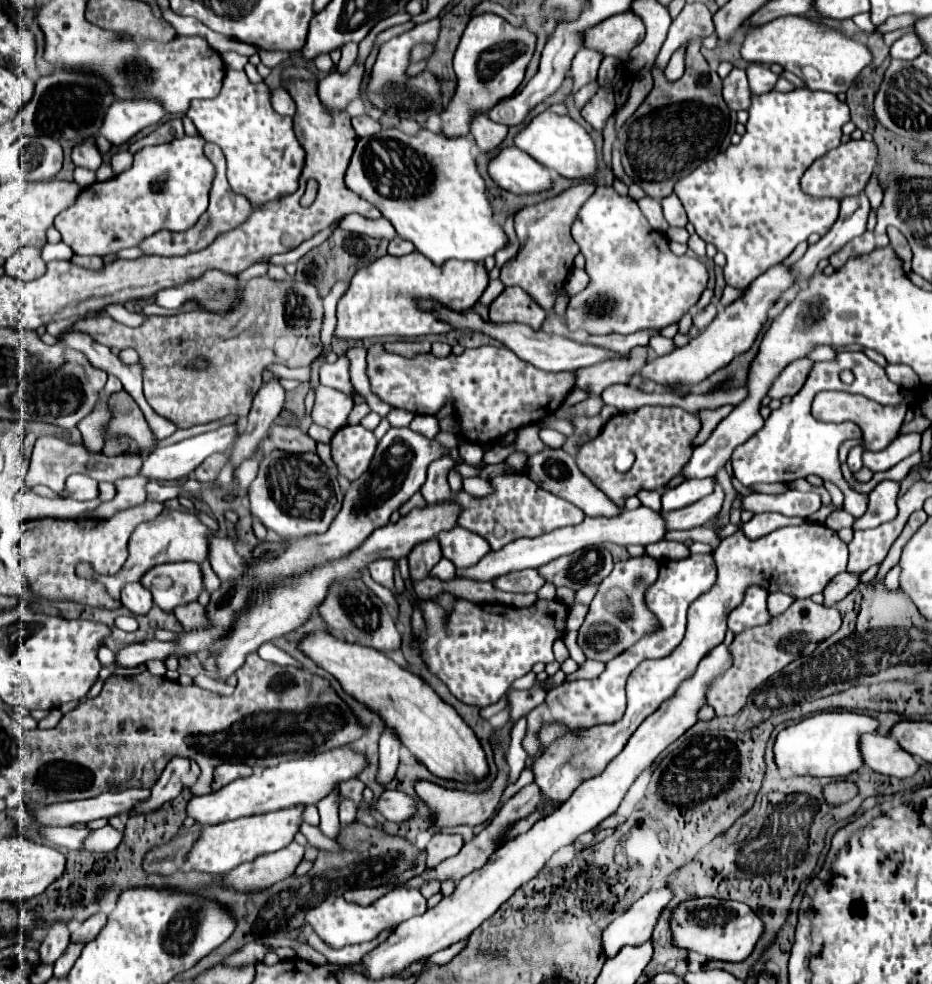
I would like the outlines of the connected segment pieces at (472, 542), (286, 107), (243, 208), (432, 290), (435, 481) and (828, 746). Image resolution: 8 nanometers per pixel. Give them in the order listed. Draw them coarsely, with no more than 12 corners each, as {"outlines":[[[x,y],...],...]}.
{"outlines":[[[462,527],[438,535],[456,569],[490,553],[486,539]],[[286,89],[272,91],[272,107],[280,115],[294,115],[296,103]],[[220,147],[208,211],[188,231],[158,231],[138,243],[144,255],[186,255],[242,225],[250,203],[228,185]],[[414,251],[358,269],[338,301],[338,339],[424,337],[468,311],[484,263],[442,267]],[[444,455],[428,467],[422,497],[428,505],[452,499],[448,471],[454,461]],[[818,713],[782,729],[778,769],[848,777],[864,767],[864,713]]]}

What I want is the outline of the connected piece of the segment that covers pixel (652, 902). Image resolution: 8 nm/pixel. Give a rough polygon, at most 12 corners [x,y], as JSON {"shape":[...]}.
{"shape":[[662,885],[616,917],[602,935],[614,957],[650,939],[674,891]]}

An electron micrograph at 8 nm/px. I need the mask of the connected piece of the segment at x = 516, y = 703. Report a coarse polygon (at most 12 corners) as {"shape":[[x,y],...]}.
{"shape":[[510,689],[510,723],[538,707],[546,691]]}

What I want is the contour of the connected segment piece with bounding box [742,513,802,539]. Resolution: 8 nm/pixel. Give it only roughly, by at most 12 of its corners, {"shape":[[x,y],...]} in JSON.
{"shape":[[778,513],[754,515],[742,523],[748,539],[758,539],[780,527],[798,525]]}

